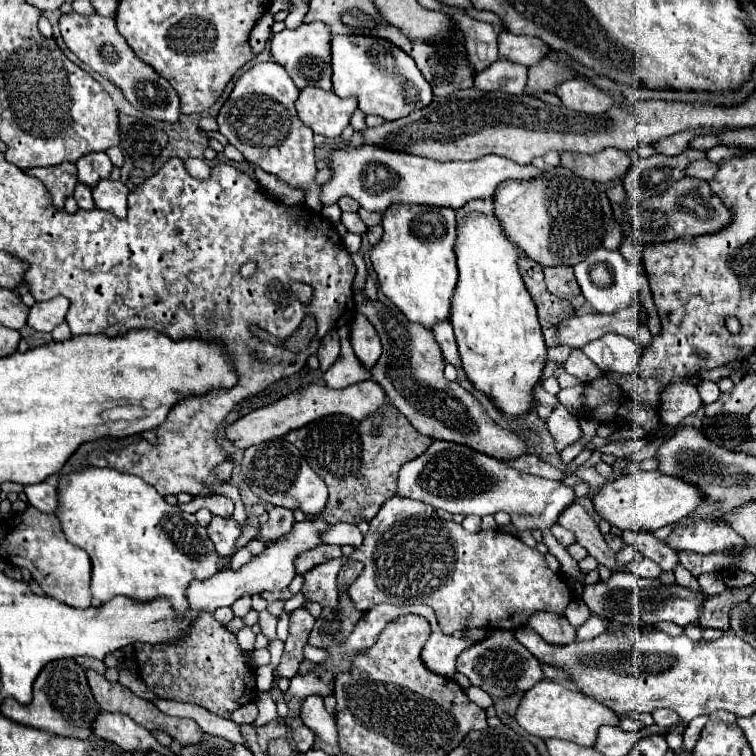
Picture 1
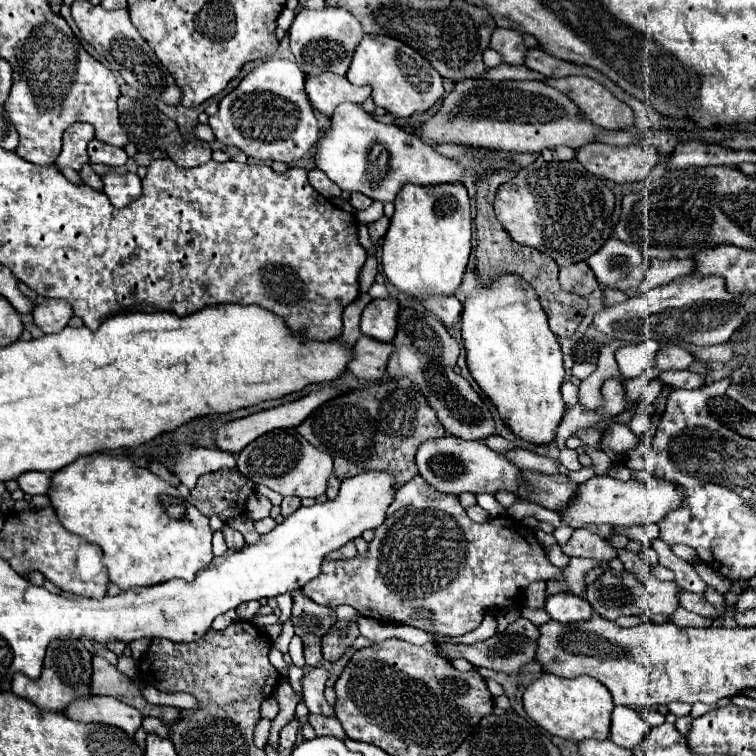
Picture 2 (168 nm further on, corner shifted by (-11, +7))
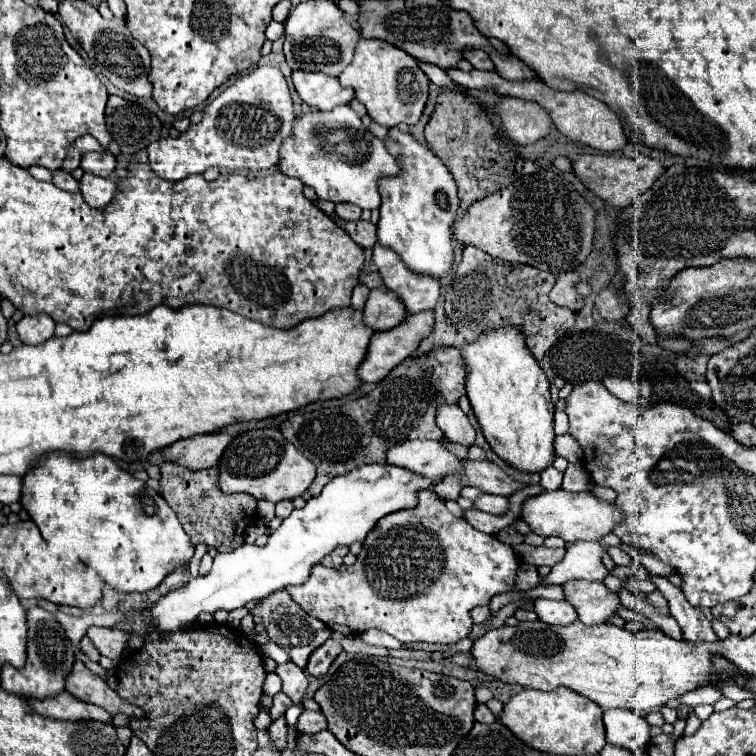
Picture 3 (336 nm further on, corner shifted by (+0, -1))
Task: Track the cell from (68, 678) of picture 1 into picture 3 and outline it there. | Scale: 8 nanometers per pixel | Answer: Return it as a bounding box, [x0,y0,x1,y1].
[1,608,75,700]

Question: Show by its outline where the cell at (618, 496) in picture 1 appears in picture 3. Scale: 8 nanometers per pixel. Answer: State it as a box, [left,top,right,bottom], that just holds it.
[521,488,621,542]

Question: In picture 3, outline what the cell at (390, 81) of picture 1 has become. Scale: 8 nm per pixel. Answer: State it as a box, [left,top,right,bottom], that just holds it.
[339,38,429,128]

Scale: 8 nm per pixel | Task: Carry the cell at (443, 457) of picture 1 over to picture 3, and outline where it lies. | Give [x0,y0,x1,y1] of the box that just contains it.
[387,440,463,484]

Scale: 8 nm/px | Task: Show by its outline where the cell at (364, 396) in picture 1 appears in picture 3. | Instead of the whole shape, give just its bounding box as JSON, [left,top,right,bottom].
[163,432,237,470]

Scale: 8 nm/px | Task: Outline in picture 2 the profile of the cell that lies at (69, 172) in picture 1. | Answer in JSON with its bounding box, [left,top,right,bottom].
[56,124,94,170]

